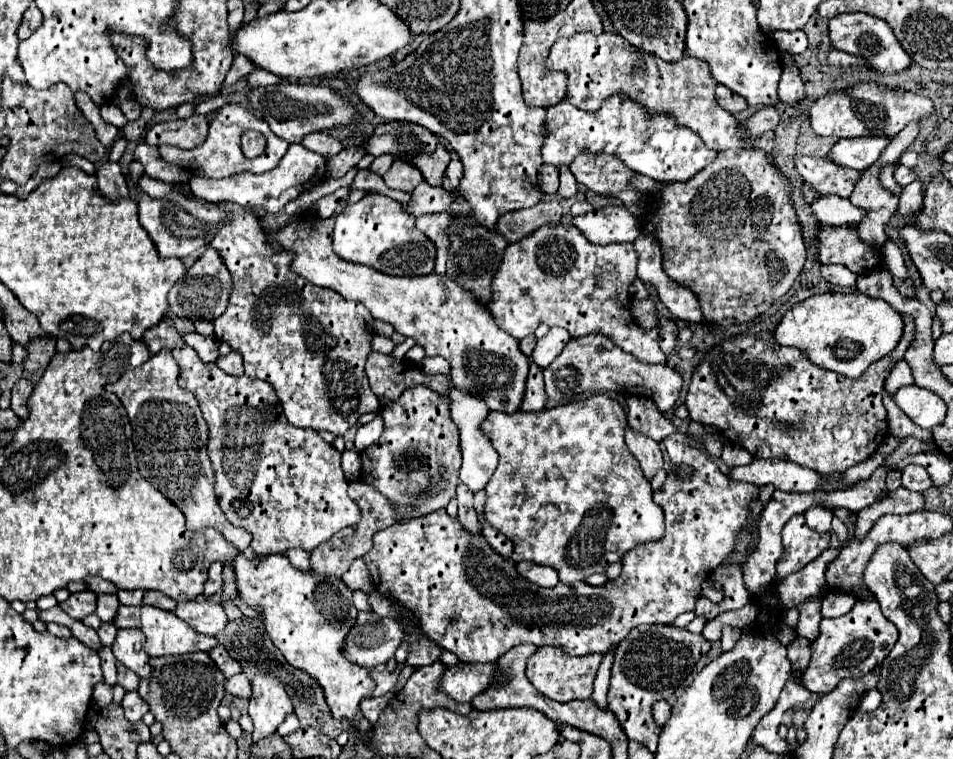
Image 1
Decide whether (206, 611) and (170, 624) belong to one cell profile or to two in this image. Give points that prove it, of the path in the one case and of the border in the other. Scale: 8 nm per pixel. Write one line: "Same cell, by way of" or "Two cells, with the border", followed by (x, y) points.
Two cells, with the border (174, 612), (181, 620), (187, 622), (193, 630), (215, 637)

